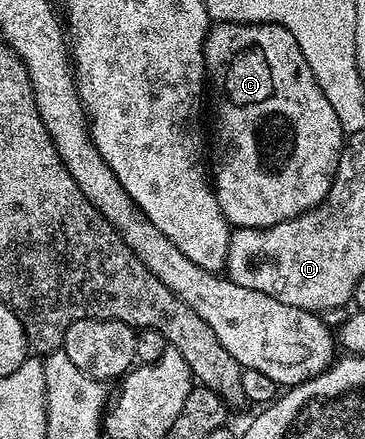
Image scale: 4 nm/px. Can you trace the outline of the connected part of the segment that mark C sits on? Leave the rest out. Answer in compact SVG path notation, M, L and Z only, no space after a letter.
M222 25L219 28L214 44L204 51L205 62L206 59L214 63L217 59L231 58L222 71L222 80L218 83L222 92L214 107L214 151L218 154L214 171L212 167L214 197L231 228L261 229L280 225L312 210L326 198L338 157L342 154L344 132L333 114L325 115L320 108L306 104L296 51L287 31L275 25Z

